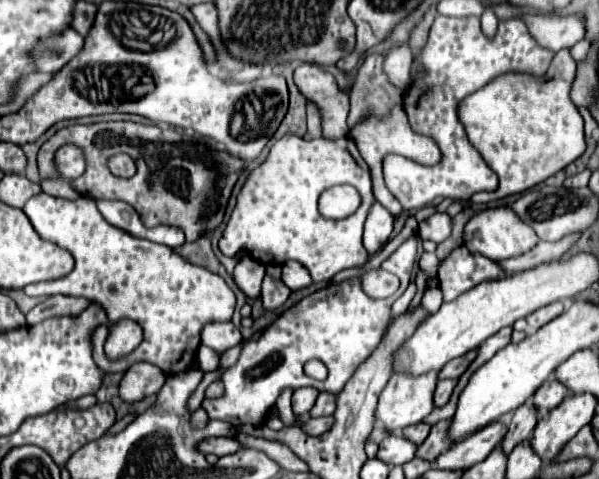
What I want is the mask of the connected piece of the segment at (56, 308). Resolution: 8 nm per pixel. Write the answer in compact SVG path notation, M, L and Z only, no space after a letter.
M51 296L45 302L41 302L37 308L29 310L25 314L27 324L35 324L41 322L43 318L51 318L51 316L59 316L59 314L67 314L67 316L75 316L79 312L83 312L91 302L87 298L77 298L77 296Z

